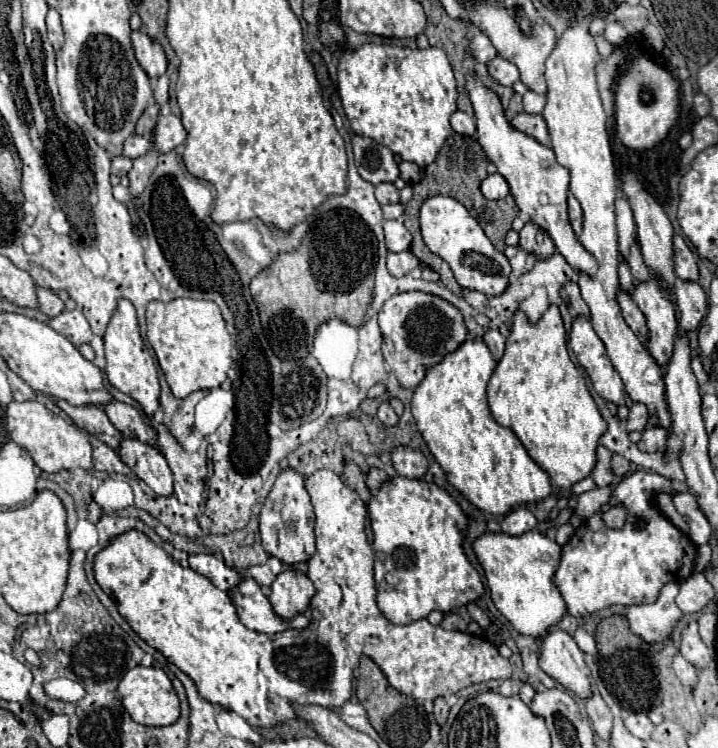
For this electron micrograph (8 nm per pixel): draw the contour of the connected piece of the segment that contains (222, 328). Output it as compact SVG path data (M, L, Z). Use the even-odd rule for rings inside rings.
M178 297L168 303L152 301L146 309L148 341L156 351L158 363L174 397L188 397L198 389L220 387L232 365L232 337L214 301L194 301Z

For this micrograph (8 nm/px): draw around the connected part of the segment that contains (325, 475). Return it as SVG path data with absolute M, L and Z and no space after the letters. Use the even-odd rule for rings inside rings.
M320 469L316 471L314 475L310 475L306 479L306 489L312 497L312 505L314 505L314 513L316 513L316 551L314 555L310 557L308 561L308 577L312 579L314 587L316 587L316 593L310 601L310 609L312 609L312 619L310 619L310 625L306 629L290 629L290 631L284 631L284 633L274 633L274 635L264 635L264 633L256 633L248 627L244 627L240 623L240 617L236 613L236 607L230 599L230 595L226 591L220 591L218 587L214 587L206 577L202 577L200 573L192 571L190 567L182 567L180 563L176 563L160 545L152 543L146 535L138 533L138 531L128 531L124 535L118 535L116 539L110 541L110 545L106 549L102 549L98 555L96 555L96 561L94 561L94 571L96 571L96 579L100 583L100 587L116 599L118 603L118 611L120 615L126 617L126 621L132 625L132 629L154 649L158 649L168 661L172 661L178 669L182 669L198 687L198 693L210 701L212 705L220 705L224 709L230 709L234 711L236 715L240 715L242 719L246 719L250 725L254 727L262 727L262 729L272 729L272 727L278 727L282 725L284 721L292 721L292 719L298 719L302 721L296 711L294 711L294 703L296 705L320 705L320 707L326 707L326 709L340 709L348 699L350 699L350 693L352 693L352 671L358 667L358 661L360 661L360 655L368 655L376 665L380 665L380 669L384 671L388 683L398 689L400 693L416 699L416 701L434 701L436 697L446 697L448 693L458 693L466 687L470 687L472 683L482 683L482 681L490 681L490 679L510 679L512 675L512 665L508 659L504 659L496 645L492 645L490 641L486 641L484 637L476 637L476 635L470 635L470 633L462 633L462 631L446 631L442 629L440 625L430 625L426 619L418 619L418 621L412 621L408 625L394 625L390 623L382 611L378 609L376 605L376 585L374 585L374 551L366 539L366 517L368 517L368 509L366 505L362 503L362 499L358 497L358 493L354 493L354 489L350 489L334 471L326 471L326 469Z

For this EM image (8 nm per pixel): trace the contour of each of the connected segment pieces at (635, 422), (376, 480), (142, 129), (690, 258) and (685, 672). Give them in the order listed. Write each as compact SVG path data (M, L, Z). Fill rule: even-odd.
M634 403L630 407L630 415L628 415L626 427L628 427L628 431L644 431L646 425L648 425L648 419L650 419L650 413L648 413L646 405Z
M372 467L372 469L368 471L368 475L366 475L366 485L368 485L368 489L374 493L386 479L388 479L388 475L386 475L382 469Z
M154 103L154 105L150 105L150 107L142 113L142 117L138 119L134 133L136 133L136 135L148 135L148 133L154 129L156 119L158 119L158 105Z
M674 237L674 273L682 281L698 281L698 256L690 251L684 237Z
M680 653L674 657L674 673L678 675L678 679L682 681L684 687L688 687L688 689L694 689L696 687L696 683L698 683L696 667L690 665Z

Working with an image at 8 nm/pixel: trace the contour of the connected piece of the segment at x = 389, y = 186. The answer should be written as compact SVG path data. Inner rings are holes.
M380 183L376 185L376 199L380 205L398 203L398 189L394 187L394 183Z

